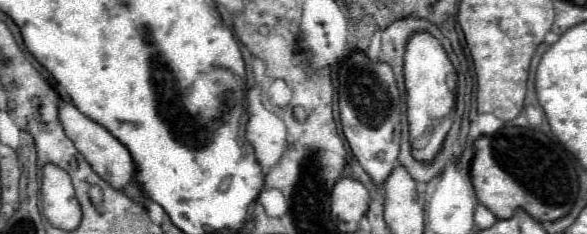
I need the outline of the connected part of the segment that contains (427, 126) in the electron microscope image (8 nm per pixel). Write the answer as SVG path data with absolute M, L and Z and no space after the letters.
M413 32L409 36L403 62L407 88L407 120L413 156L417 156L417 160L433 160L451 128L457 94L457 74L441 42L429 32Z

